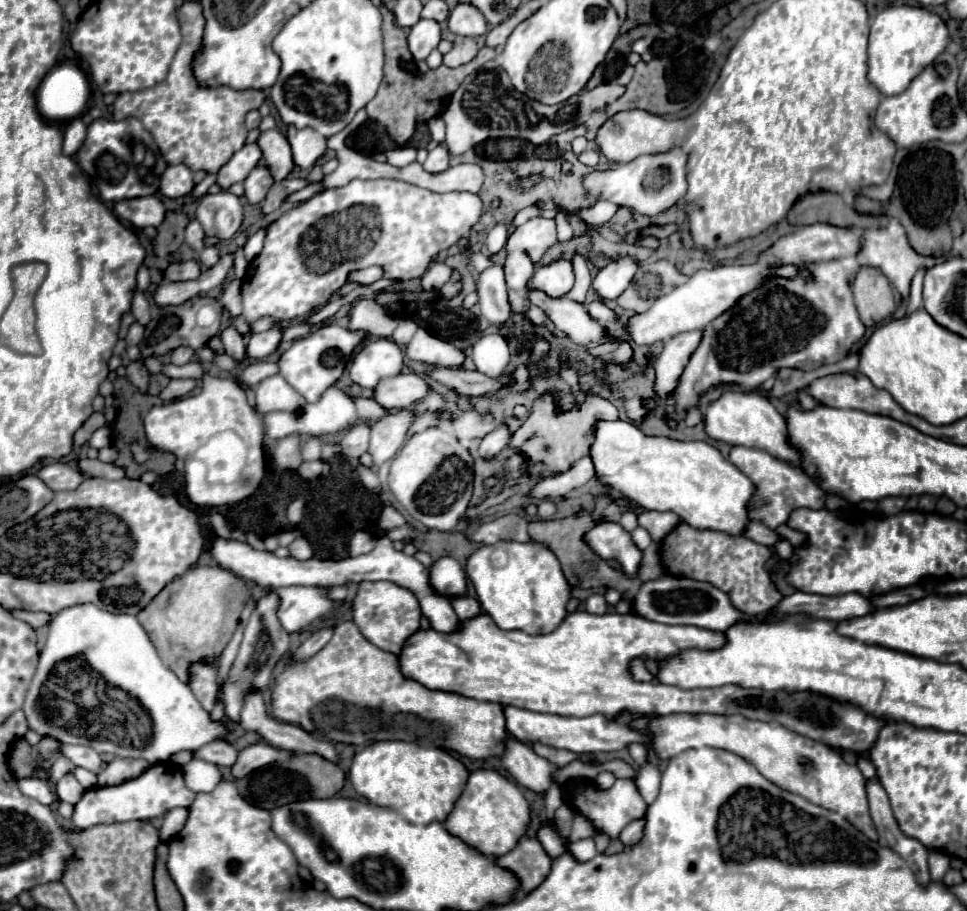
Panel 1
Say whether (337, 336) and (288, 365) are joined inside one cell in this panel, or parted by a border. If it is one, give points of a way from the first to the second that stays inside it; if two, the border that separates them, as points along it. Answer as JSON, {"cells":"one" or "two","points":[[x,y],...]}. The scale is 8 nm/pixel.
{"cells":"one","points":[[312,352]]}

